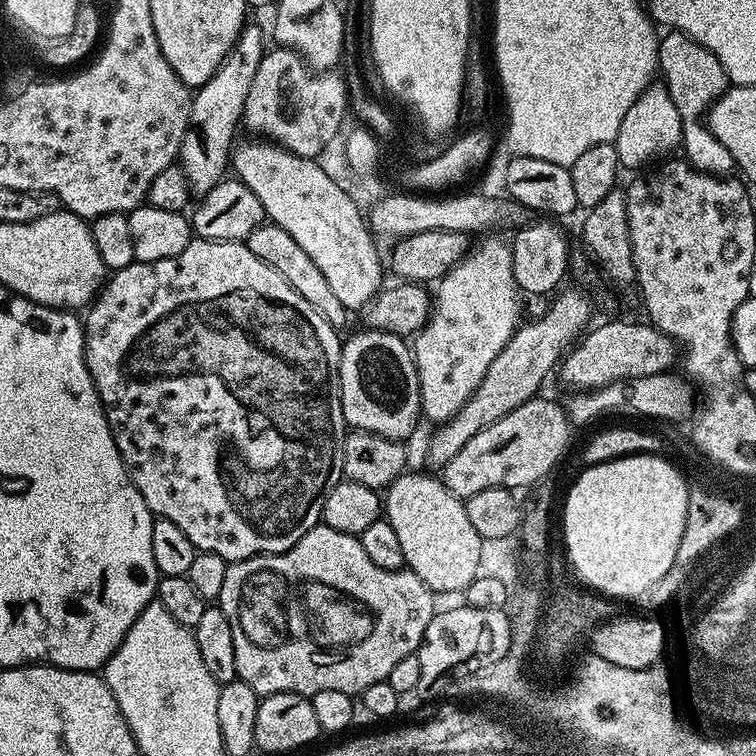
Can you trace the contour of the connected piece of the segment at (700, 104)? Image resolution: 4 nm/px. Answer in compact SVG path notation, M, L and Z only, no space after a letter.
M675 30L667 31L658 46L658 66L664 76L663 85L670 94L683 122L681 149L686 161L700 172L729 175L735 169L730 152L715 140L712 132L701 120L722 93L727 92L730 81L722 64L712 51Z

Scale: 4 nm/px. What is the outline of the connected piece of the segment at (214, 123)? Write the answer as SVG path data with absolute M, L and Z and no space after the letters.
M252 22L245 23L240 37L234 42L220 69L201 88L195 89L190 122L186 138L182 138L178 163L184 171L185 182L197 197L205 196L207 192L214 190L214 186L218 186L218 182L225 179L229 171L230 157L237 139L236 127L241 127L246 94L250 94L254 74L258 74L258 64L262 62L265 51L263 30Z

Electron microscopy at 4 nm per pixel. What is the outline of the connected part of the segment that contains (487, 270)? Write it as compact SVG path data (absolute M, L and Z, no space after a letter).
M488 234L481 239L484 240L481 244L473 243L466 255L435 281L432 314L421 332L416 333L414 343L411 345L420 383L420 411L425 421L433 420L433 425L443 424L464 408L465 402L472 397L474 390L478 390L482 378L486 378L490 362L494 362L494 358L502 354L506 342L510 342L510 338L522 323L520 317L522 293L514 278L512 245L500 236L503 235Z

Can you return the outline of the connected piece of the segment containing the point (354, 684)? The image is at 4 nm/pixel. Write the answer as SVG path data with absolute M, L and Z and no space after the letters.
M322 522L310 529L290 550L285 552L269 552L266 556L252 556L249 560L238 560L229 563L226 570L226 578L222 581L222 594L218 601L218 607L226 614L230 621L230 630L234 637L234 666L239 680L246 682L250 690L254 690L257 696L263 698L270 694L289 692L299 696L311 697L318 694L318 690L342 690L342 694L356 698L366 690L366 686L374 686L374 682L387 680L390 670L402 662L402 658L413 655L420 647L422 638L426 634L426 626L430 626L433 616L438 611L438 605L434 601L434 593L427 588L407 567L398 570L386 570L382 566L374 566L366 550L362 550L362 542L359 538L350 534L342 534Z

